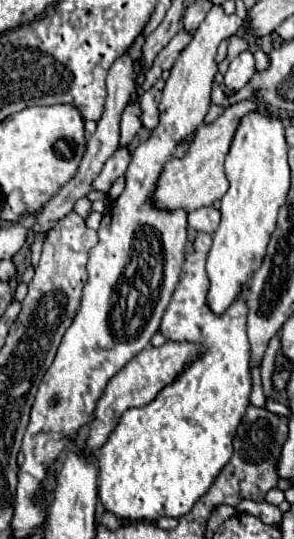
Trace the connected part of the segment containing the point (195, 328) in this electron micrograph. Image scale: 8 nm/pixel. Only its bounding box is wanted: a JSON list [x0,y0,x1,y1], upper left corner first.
[98,233,250,523]

